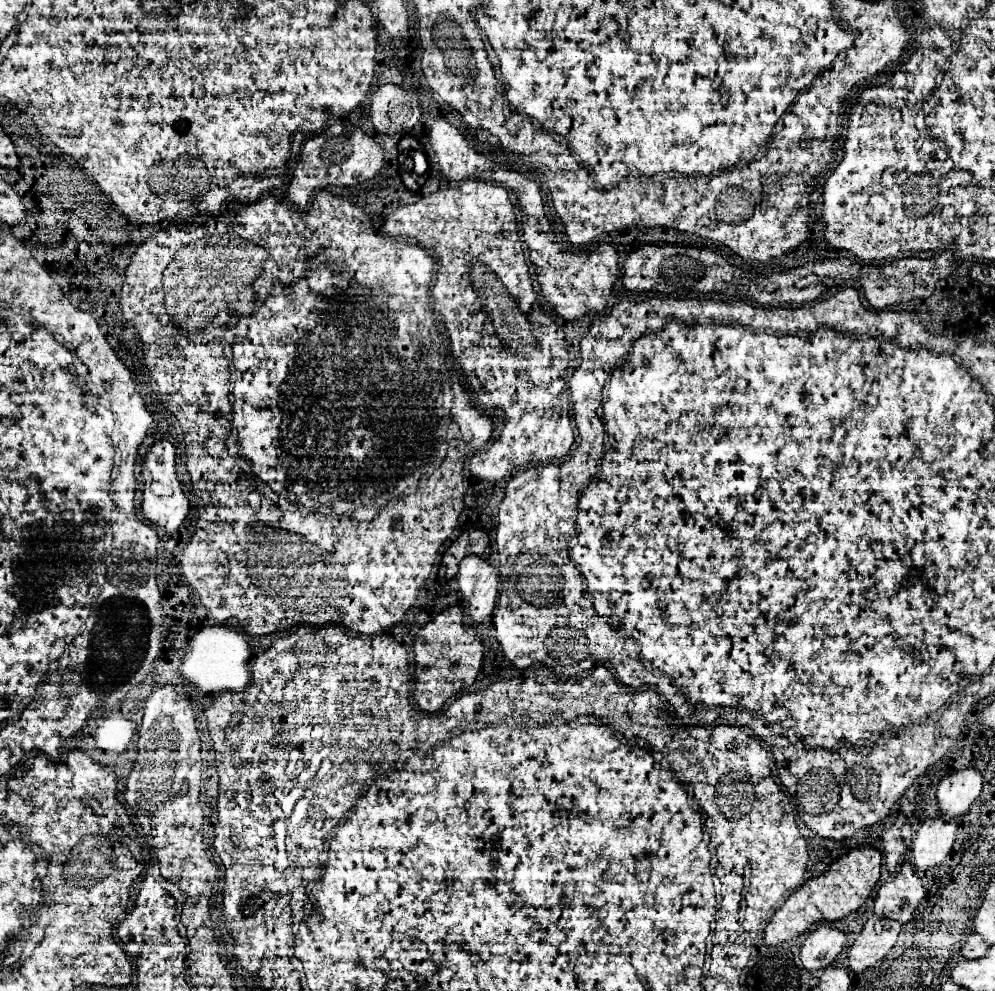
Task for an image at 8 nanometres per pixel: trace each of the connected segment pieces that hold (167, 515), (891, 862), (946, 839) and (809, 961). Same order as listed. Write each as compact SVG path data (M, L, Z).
M156 440L152 448L146 454L146 460L142 462L142 480L144 480L144 502L142 510L144 516L158 528L166 532L174 532L180 528L184 518L188 516L188 500L182 494L180 482L176 478L174 470L174 446L168 440Z
M900 812L896 816L896 822L884 832L882 836L882 848L886 854L886 868L888 872L896 872L896 868L902 862L902 856L906 854L908 846L910 846L910 822L908 818Z
M926 818L912 840L912 864L916 872L942 864L954 846L958 822L942 818Z
M820 924L818 928L814 928L802 948L800 948L800 960L804 964L806 970L814 972L814 970L822 970L828 968L838 954L844 950L846 946L846 934L828 926L828 924Z

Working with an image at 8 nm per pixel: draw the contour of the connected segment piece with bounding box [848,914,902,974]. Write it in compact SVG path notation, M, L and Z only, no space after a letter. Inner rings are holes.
M870 914L866 924L862 926L856 942L848 952L848 966L854 974L878 966L878 962L886 956L886 952L898 940L902 924L896 920L888 920L876 914Z

